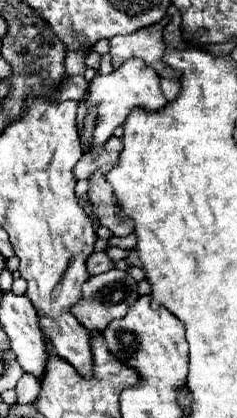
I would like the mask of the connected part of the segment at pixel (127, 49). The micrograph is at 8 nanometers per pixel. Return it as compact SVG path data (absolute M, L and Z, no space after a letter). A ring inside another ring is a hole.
M165 16L161 22L147 26L145 30L137 30L133 34L125 34L125 36L115 36L109 44L111 44L111 64L113 68L119 68L123 62L127 62L129 58L141 58L145 60L149 66L155 68L155 72L161 78L171 78L171 80L179 80L181 72L173 70L165 60L165 44L163 44L163 28L167 26L169 18Z

